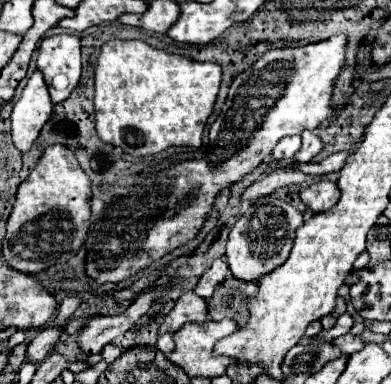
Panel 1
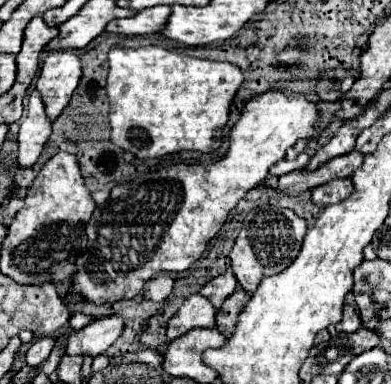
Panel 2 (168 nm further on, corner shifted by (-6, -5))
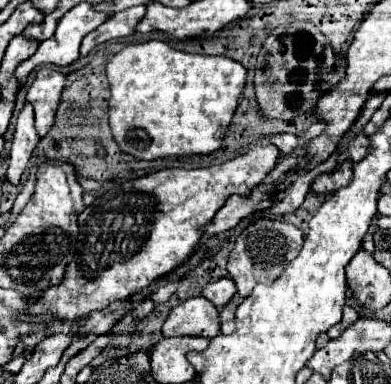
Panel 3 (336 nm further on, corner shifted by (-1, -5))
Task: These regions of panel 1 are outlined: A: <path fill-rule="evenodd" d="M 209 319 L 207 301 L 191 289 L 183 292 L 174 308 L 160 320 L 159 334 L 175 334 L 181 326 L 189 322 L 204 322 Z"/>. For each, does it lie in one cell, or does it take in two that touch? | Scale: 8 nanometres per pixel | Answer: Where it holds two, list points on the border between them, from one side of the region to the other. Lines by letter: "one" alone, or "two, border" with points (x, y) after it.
A: one

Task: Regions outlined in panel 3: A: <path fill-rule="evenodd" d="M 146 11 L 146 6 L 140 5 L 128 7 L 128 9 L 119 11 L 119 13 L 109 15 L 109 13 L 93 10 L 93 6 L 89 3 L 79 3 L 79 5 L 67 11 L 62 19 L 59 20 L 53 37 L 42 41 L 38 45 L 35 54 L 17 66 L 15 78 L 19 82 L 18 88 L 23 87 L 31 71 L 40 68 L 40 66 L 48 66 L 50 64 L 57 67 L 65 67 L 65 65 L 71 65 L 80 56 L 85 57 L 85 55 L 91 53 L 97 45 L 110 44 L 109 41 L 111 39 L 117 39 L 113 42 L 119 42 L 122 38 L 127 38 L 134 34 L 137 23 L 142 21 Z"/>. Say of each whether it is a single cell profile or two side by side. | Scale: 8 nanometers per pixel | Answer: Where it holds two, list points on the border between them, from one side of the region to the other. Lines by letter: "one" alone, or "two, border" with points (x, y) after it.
A: two, border (110, 16), (81, 40), (78, 48), (80, 55)

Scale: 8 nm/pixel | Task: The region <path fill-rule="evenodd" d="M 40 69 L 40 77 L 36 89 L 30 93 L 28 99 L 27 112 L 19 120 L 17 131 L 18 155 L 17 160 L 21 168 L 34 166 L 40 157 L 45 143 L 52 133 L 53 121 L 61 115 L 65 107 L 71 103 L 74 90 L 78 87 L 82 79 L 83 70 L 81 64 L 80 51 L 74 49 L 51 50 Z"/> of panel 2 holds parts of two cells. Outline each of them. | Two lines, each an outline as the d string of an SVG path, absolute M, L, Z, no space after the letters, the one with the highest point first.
M61 49L51 52L43 61L36 87L42 95L48 118L54 121L71 103L83 70L80 51Z
M37 88L30 93L27 112L19 120L17 131L18 155L21 168L34 166L52 133L53 121L48 118L42 95Z

